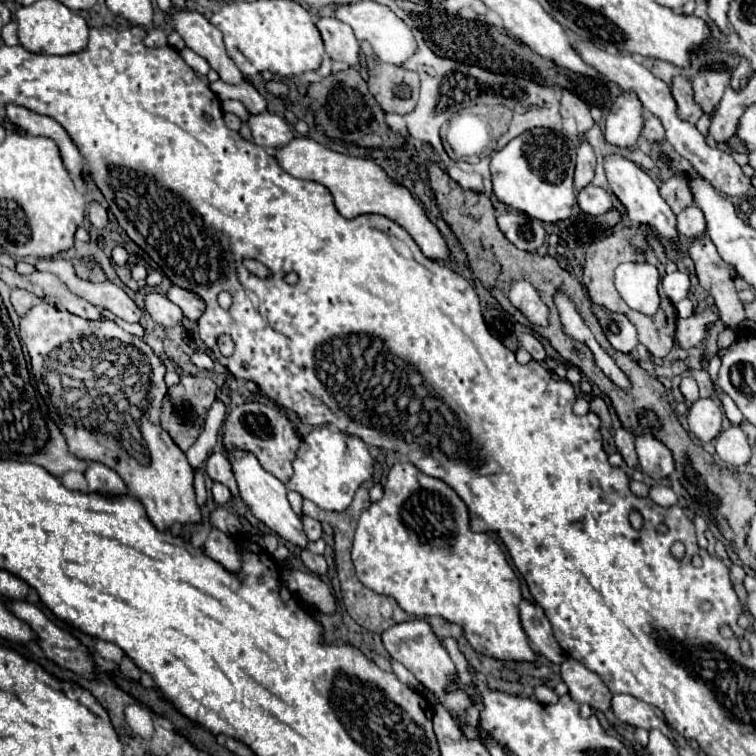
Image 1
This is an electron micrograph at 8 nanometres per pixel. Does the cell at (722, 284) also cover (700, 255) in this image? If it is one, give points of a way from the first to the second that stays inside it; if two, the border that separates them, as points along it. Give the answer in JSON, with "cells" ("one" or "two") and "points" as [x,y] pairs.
{"cells":"one","points":[[708,268]]}

